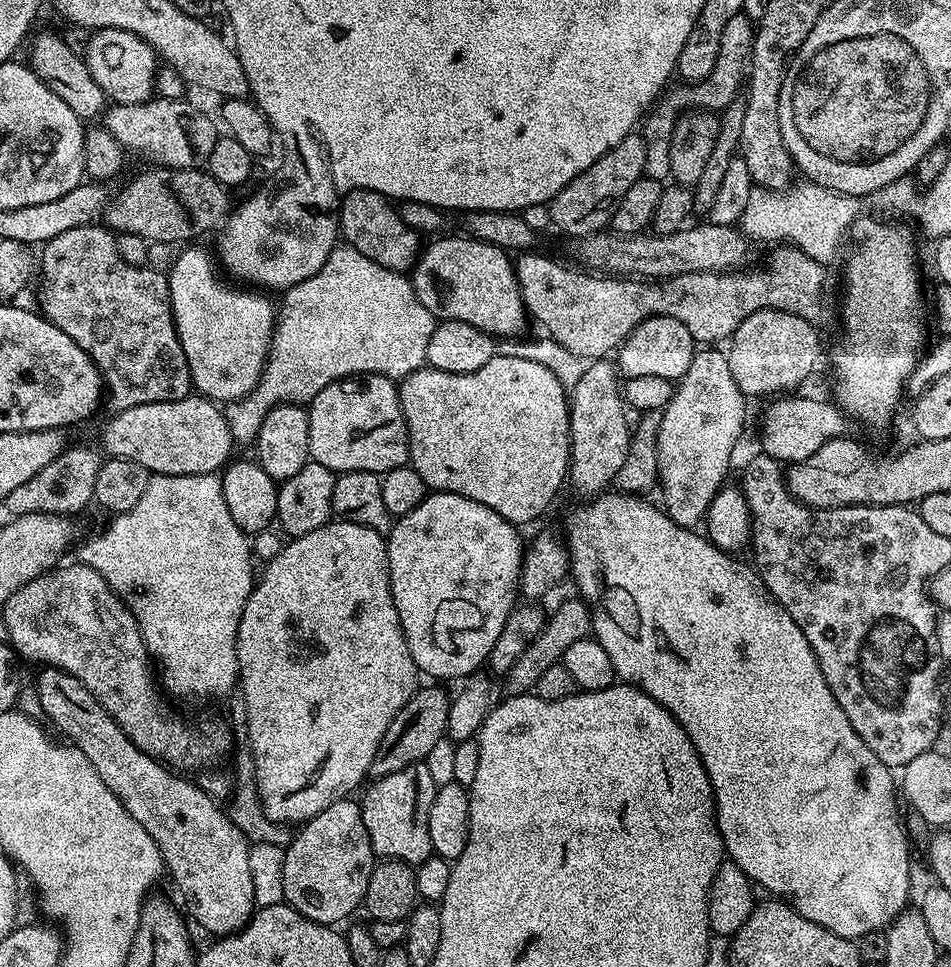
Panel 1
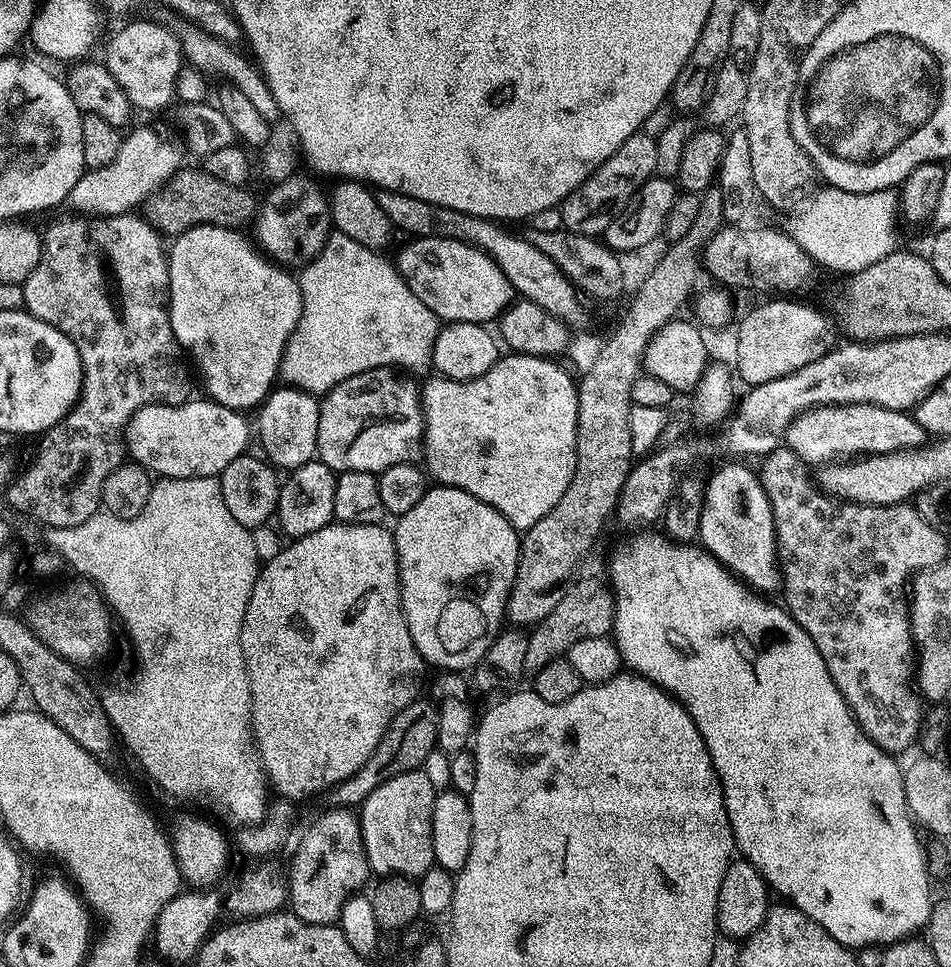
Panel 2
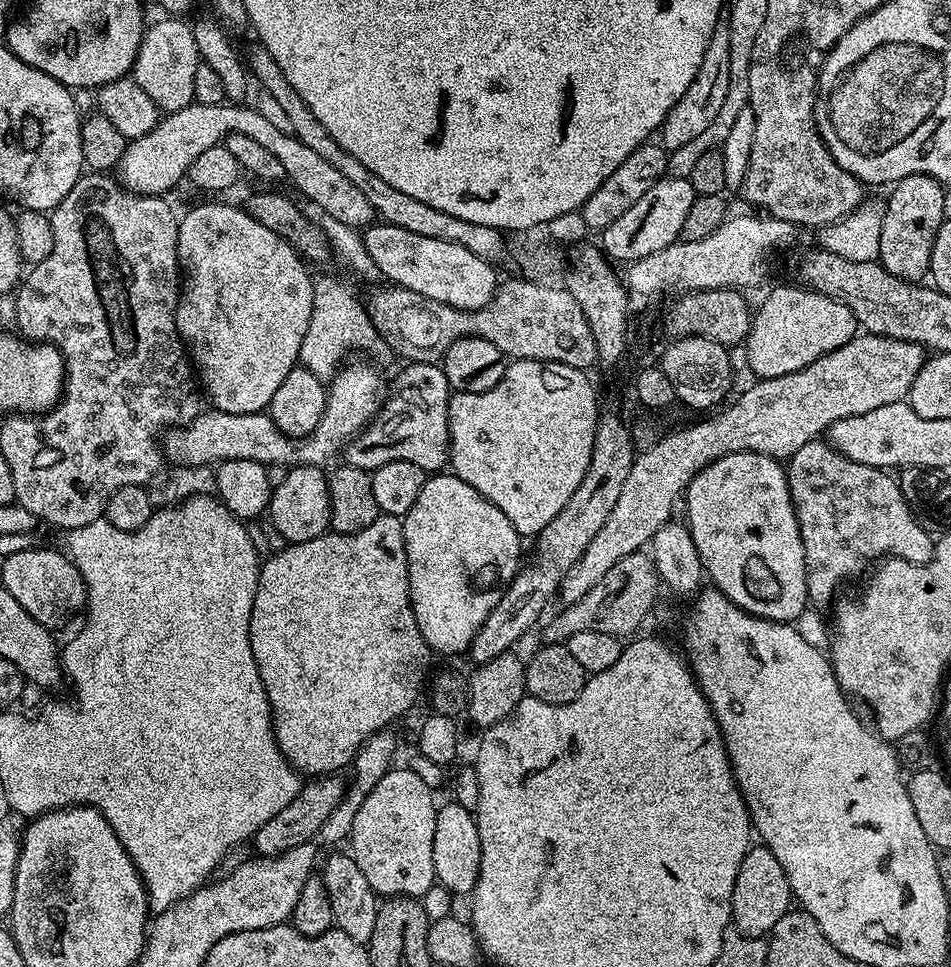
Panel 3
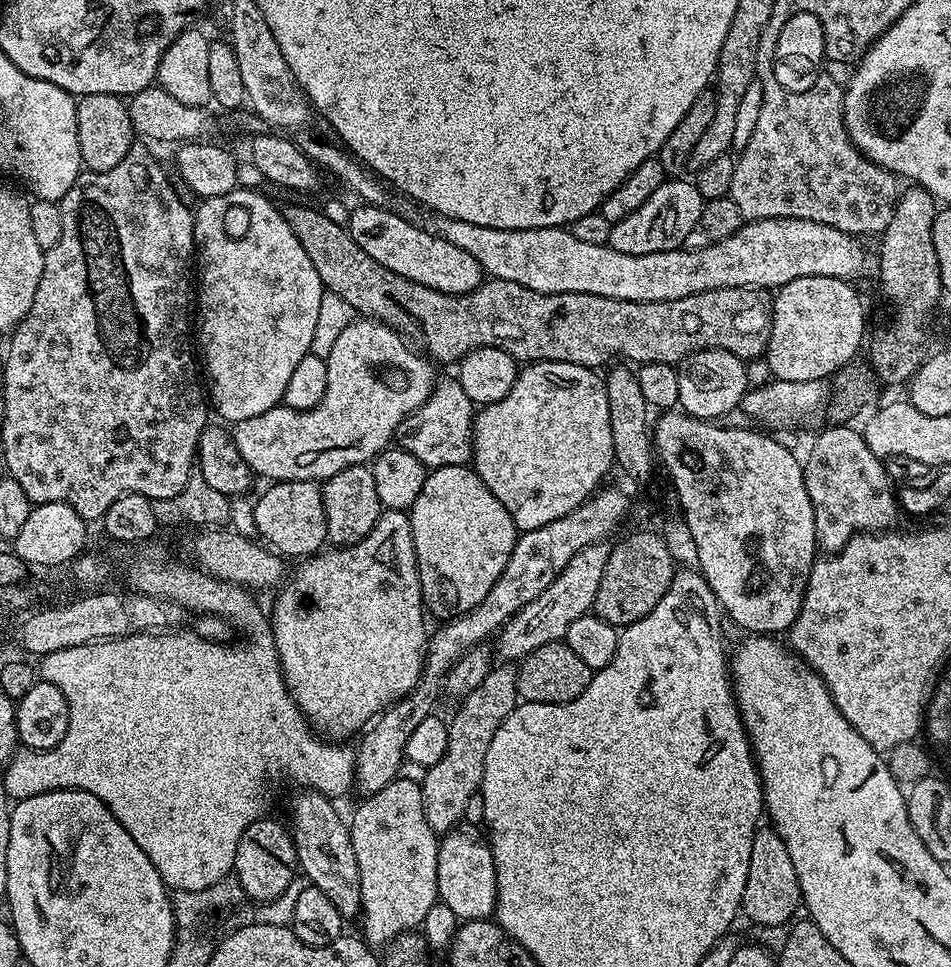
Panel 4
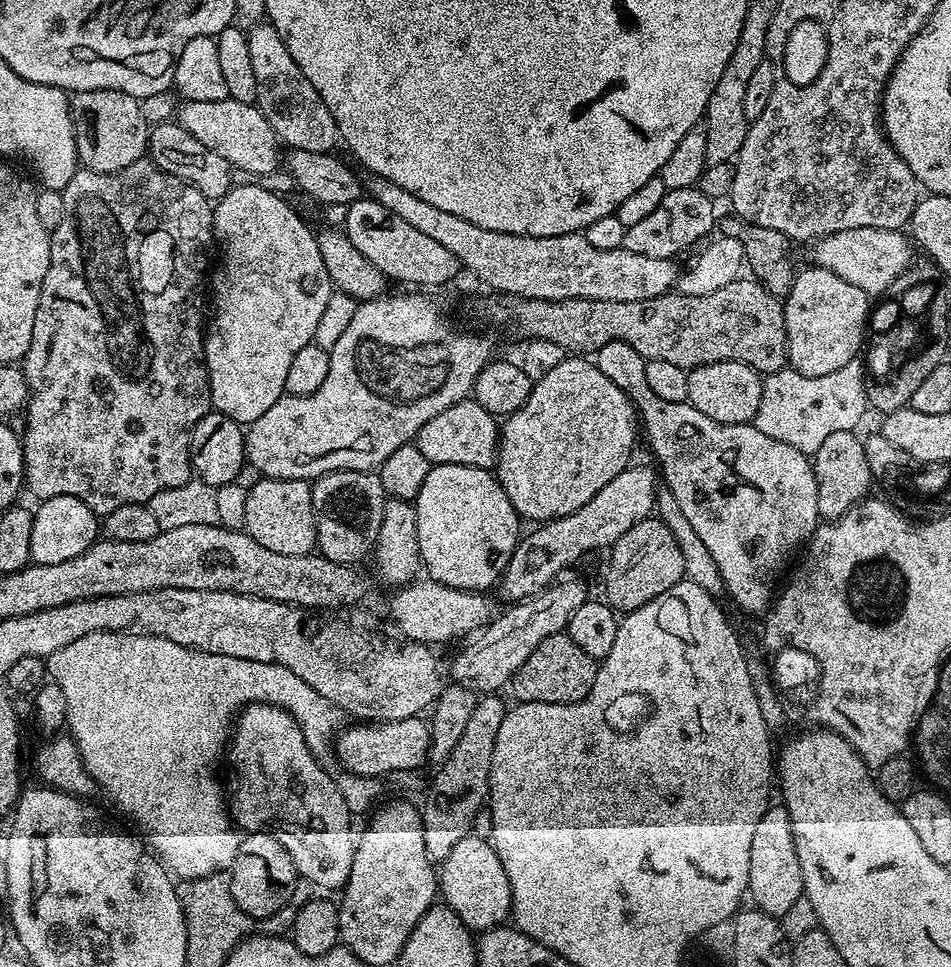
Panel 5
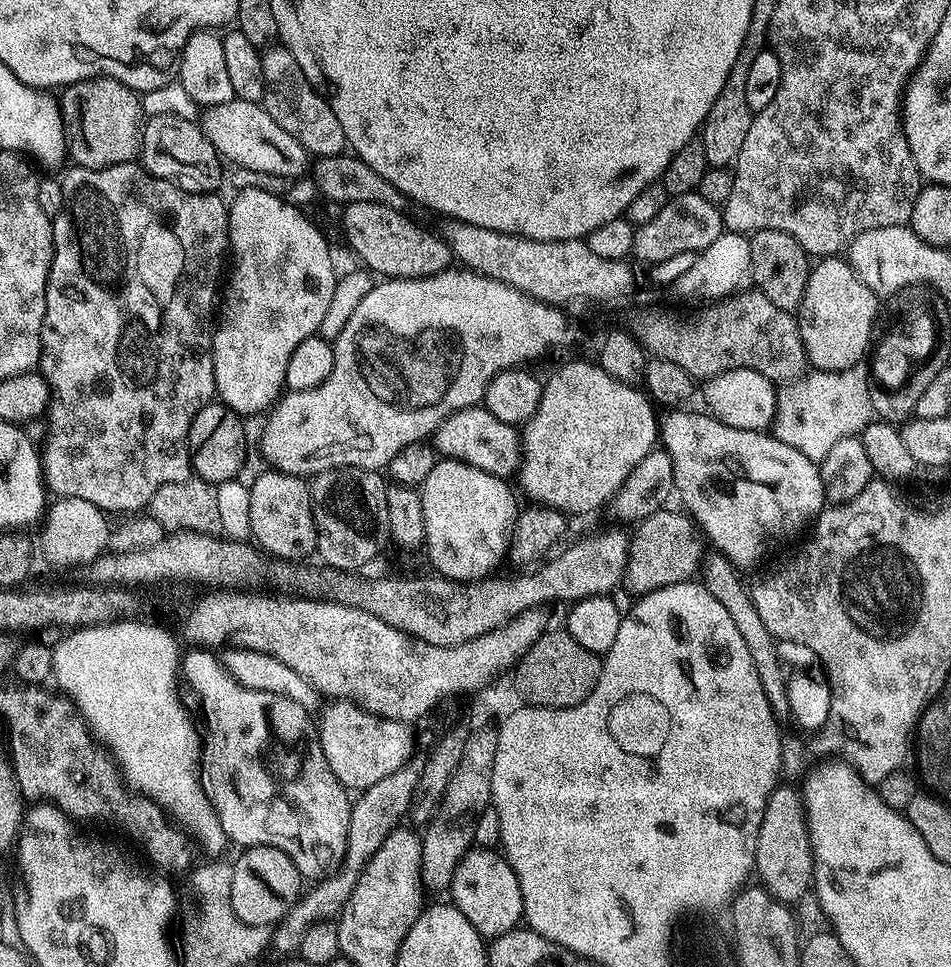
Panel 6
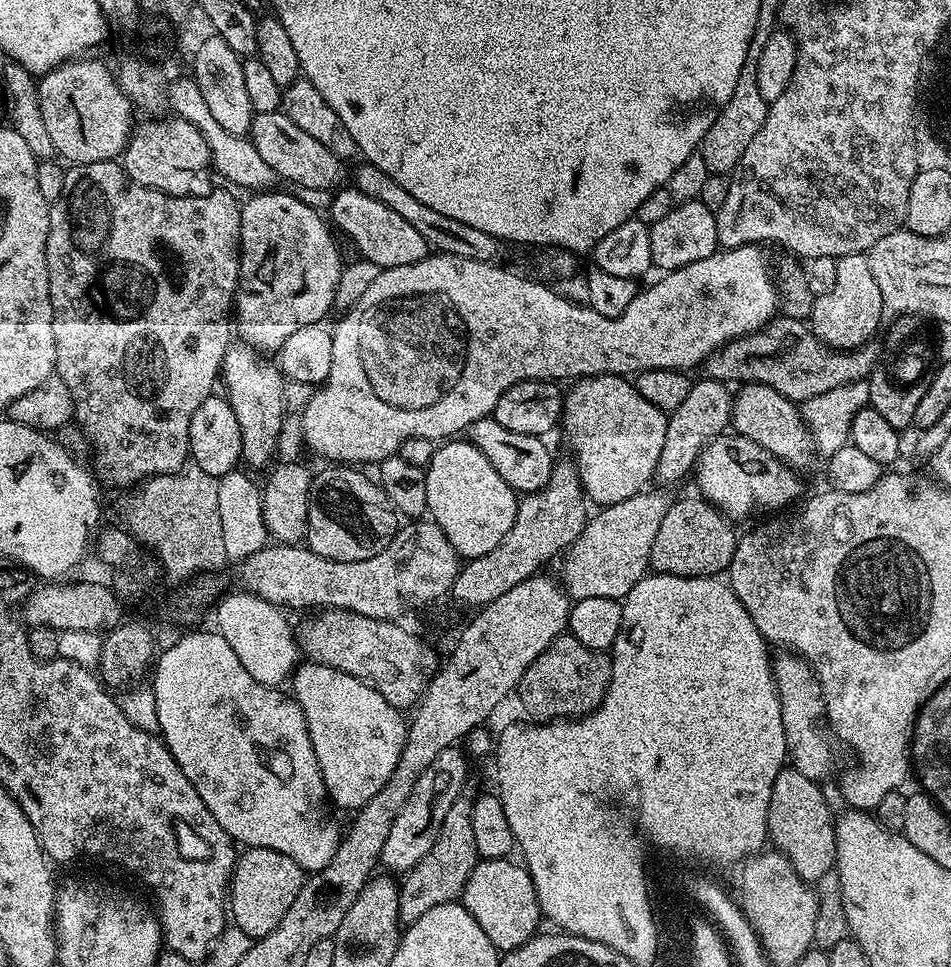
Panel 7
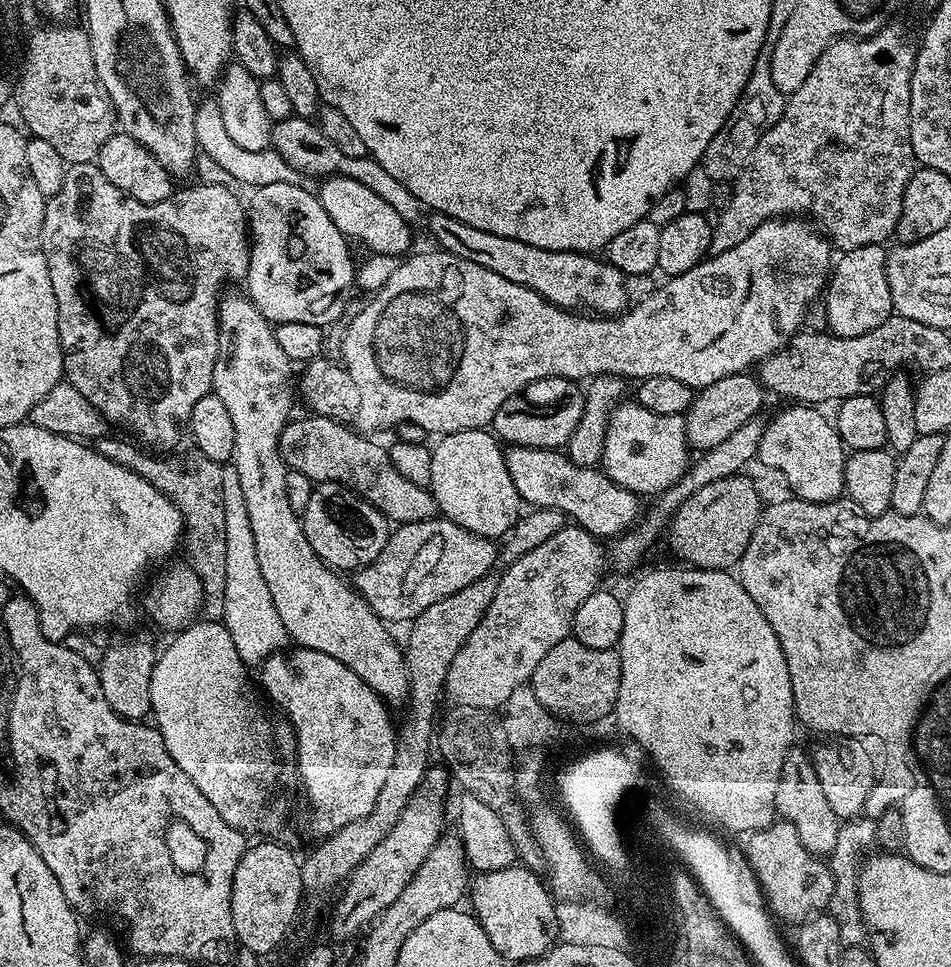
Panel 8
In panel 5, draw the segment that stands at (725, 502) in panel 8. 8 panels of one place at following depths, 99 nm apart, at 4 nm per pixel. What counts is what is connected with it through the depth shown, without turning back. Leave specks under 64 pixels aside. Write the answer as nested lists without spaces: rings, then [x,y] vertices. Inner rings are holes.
[[[649,518],[630,526],[618,542],[614,542],[608,556],[608,573],[604,576],[603,599],[617,613],[627,614],[646,606],[658,594],[677,587],[685,579],[684,559],[674,534],[658,518]]]

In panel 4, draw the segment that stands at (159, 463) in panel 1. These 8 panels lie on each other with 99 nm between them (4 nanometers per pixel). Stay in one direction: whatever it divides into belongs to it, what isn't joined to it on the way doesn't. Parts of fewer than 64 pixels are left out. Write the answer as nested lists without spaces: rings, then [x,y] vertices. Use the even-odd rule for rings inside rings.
[[[353,319],[352,323],[338,334],[338,342],[327,356],[328,381],[326,394],[318,406],[305,412],[295,412],[292,408],[277,406],[258,414],[257,417],[238,421],[231,429],[232,440],[238,446],[238,454],[246,458],[249,468],[257,477],[265,476],[265,481],[281,480],[329,480],[338,470],[346,470],[355,464],[367,465],[375,460],[379,452],[393,443],[399,433],[400,423],[411,412],[426,402],[438,379],[433,361],[417,352],[403,336],[393,328],[379,324],[377,320]]]

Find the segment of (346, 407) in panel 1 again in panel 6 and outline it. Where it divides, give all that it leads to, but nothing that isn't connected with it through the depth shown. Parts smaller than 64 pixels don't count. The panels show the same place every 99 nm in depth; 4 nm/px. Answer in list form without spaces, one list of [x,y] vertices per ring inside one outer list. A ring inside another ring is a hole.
[[[483,406],[458,410],[454,414],[450,414],[450,418],[446,418],[436,427],[434,447],[441,457],[449,460],[461,460],[478,470],[486,470],[486,474],[494,474],[501,478],[515,477],[519,473],[522,463],[521,433],[513,425],[498,422],[498,418],[494,418],[494,414],[490,414],[490,410]]]

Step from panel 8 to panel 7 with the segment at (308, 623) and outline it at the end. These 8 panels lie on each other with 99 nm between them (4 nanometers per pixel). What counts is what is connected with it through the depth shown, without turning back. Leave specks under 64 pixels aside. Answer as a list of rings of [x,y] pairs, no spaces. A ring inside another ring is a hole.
[[[243,342],[233,343],[224,355],[222,384],[228,387],[226,399],[234,410],[234,418],[238,418],[238,430],[242,430],[242,460],[245,465],[249,464],[249,469],[267,469],[273,463],[272,455],[276,452],[276,443],[284,428],[286,381],[279,367],[268,360],[271,359],[267,355]]]

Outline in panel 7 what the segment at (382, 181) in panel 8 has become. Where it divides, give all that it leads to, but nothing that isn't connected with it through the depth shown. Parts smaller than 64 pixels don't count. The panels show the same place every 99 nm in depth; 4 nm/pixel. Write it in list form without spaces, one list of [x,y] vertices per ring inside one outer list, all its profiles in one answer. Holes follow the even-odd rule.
[[[283,111],[257,112],[252,118],[250,139],[254,149],[258,150],[259,157],[276,172],[281,181],[289,180],[300,188],[309,188],[312,192],[320,192],[323,188],[335,189],[341,183],[341,157],[335,156],[322,142],[310,138]],[[337,183],[337,184],[336,184]],[[336,184],[336,185],[335,185]]]

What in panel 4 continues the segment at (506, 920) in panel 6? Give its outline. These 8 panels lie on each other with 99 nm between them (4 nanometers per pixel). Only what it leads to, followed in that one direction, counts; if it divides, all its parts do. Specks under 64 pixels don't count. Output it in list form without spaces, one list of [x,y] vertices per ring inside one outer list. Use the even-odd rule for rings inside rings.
[[[461,823],[443,833],[438,843],[439,903],[450,906],[460,922],[489,919],[496,910],[496,871],[487,835],[477,825]]]

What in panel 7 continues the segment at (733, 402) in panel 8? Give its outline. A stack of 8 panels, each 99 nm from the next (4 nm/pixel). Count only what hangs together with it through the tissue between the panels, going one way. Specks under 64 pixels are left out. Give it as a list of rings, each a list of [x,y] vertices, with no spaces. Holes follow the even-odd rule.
[[[708,377],[697,379],[686,399],[674,412],[669,413],[666,426],[666,442],[662,446],[662,458],[656,467],[655,483],[660,486],[672,486],[684,475],[691,473],[697,457],[711,440],[725,435],[731,423],[733,395],[723,381]]]

